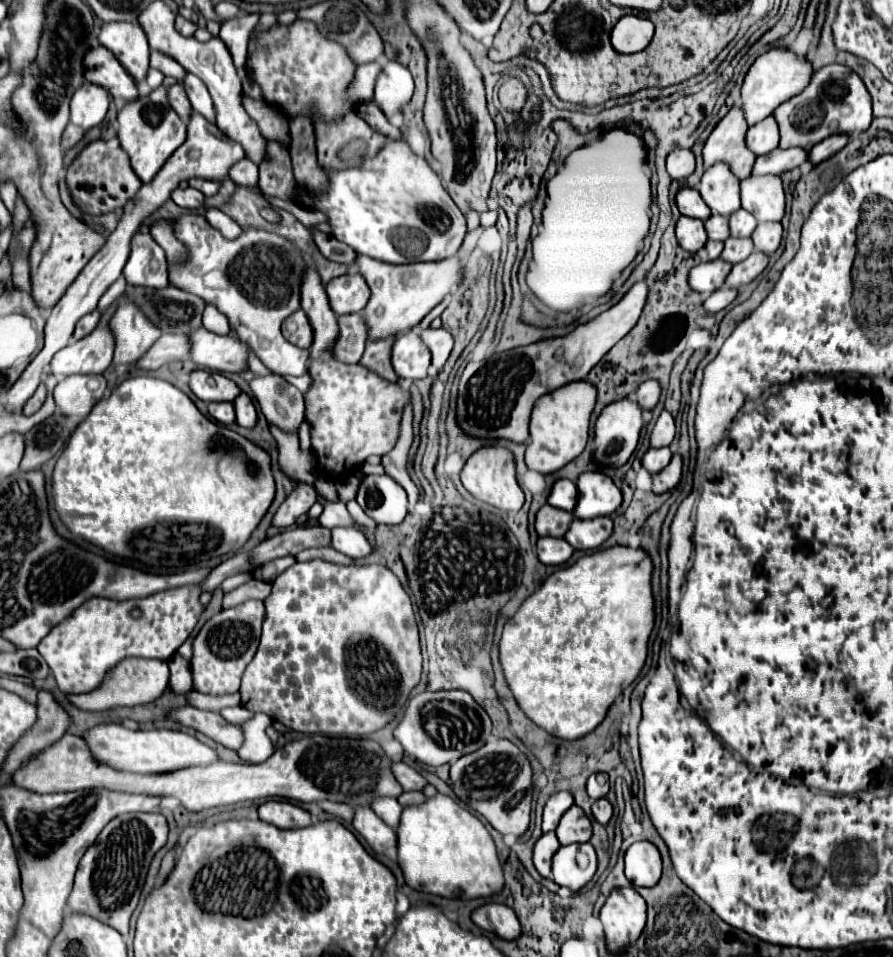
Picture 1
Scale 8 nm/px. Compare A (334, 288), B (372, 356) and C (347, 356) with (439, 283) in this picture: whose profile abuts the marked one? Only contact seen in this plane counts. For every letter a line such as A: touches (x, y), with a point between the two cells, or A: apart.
A: touches (367, 287)
B: touches (382, 337)
C: touches (365, 325)

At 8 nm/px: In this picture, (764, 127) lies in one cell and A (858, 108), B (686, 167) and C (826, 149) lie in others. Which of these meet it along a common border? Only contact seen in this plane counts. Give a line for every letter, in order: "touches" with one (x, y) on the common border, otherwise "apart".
A: touches (778, 129)
B: apart
C: apart

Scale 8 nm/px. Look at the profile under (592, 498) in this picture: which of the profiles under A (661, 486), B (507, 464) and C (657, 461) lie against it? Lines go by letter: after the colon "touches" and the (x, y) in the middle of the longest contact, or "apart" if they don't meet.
A: apart
B: apart
C: apart

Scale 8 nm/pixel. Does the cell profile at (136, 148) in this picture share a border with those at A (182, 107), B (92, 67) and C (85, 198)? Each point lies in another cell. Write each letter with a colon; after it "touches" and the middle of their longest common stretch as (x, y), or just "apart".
A: touches (171, 104)
B: touches (134, 99)
C: touches (131, 165)

